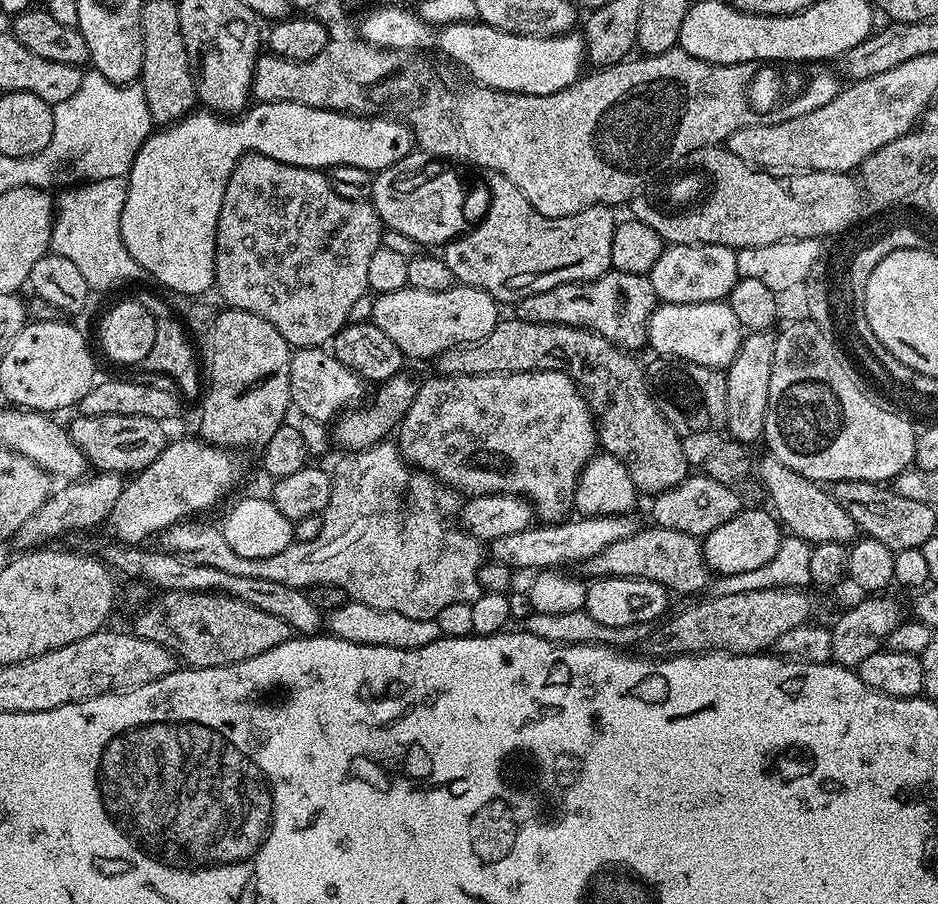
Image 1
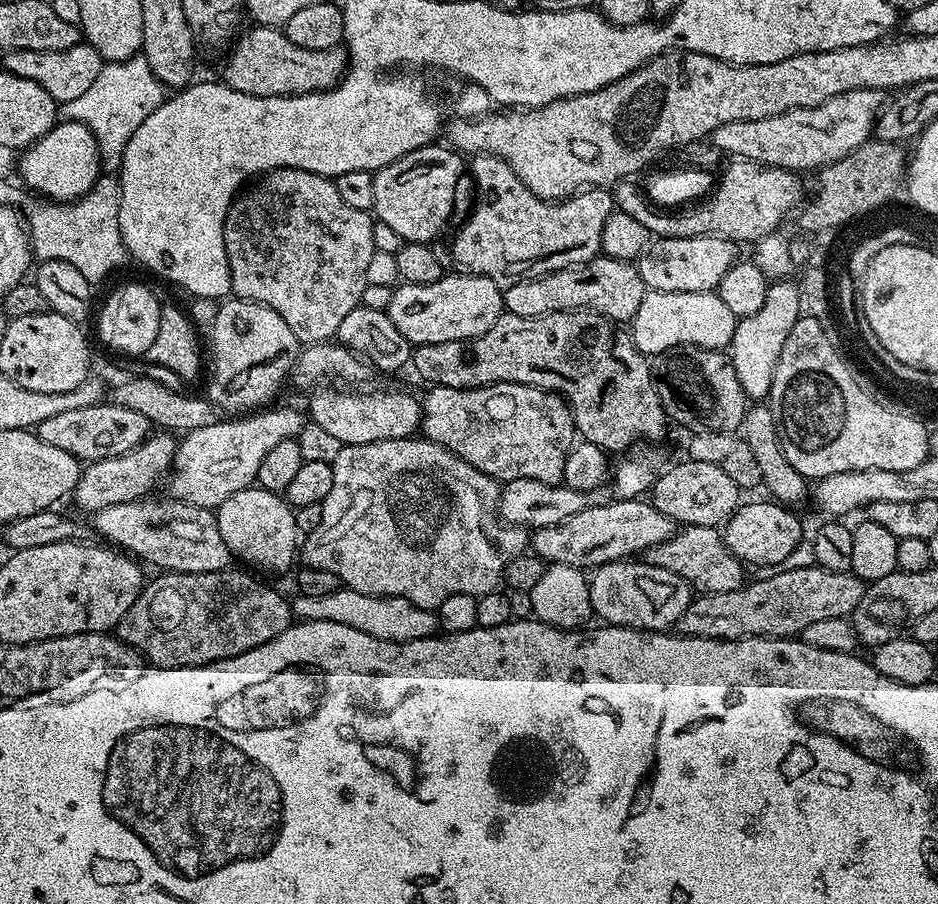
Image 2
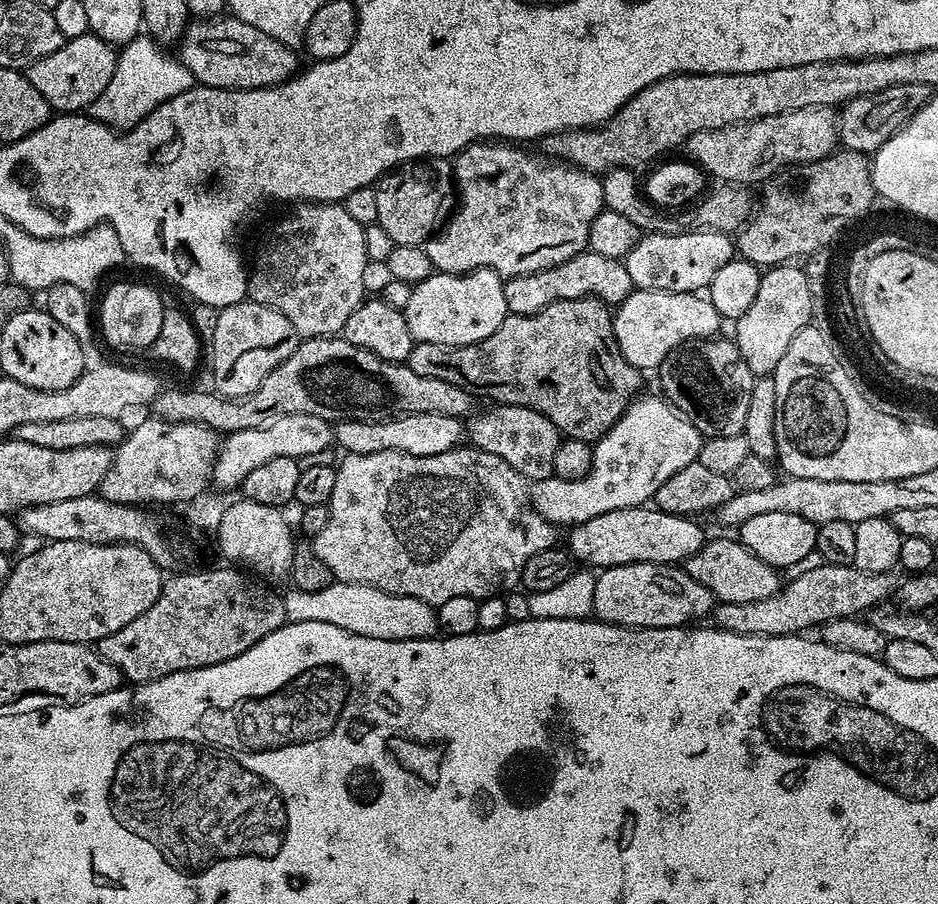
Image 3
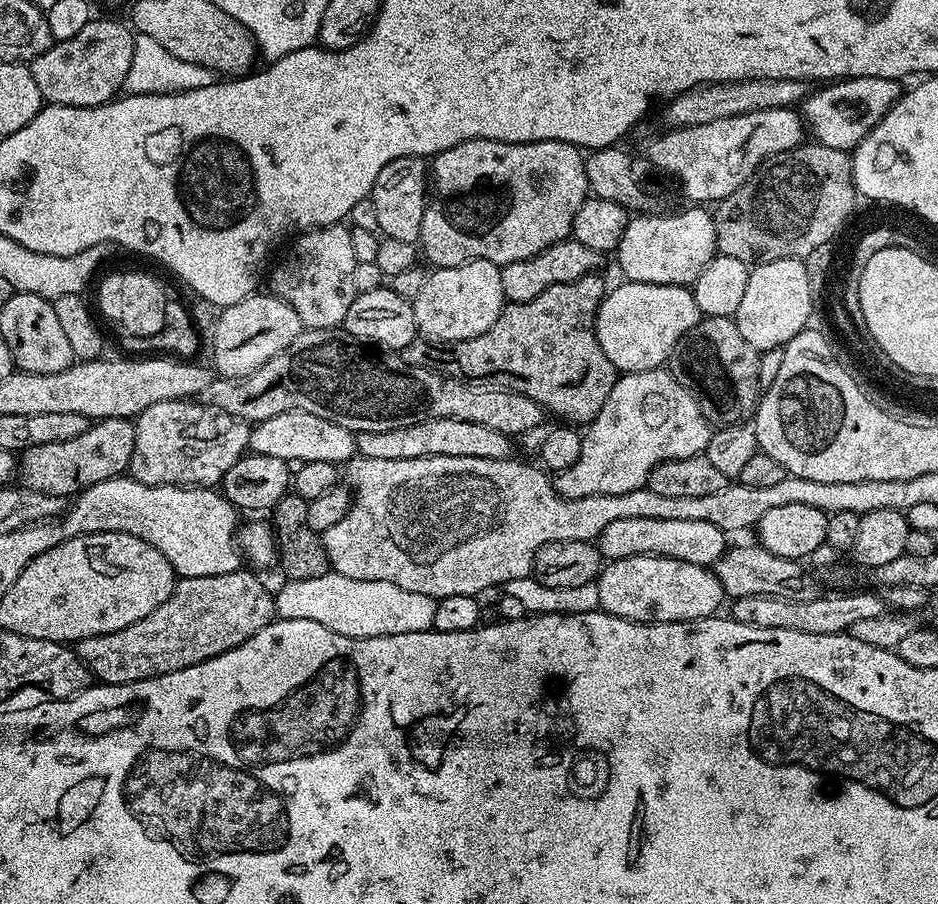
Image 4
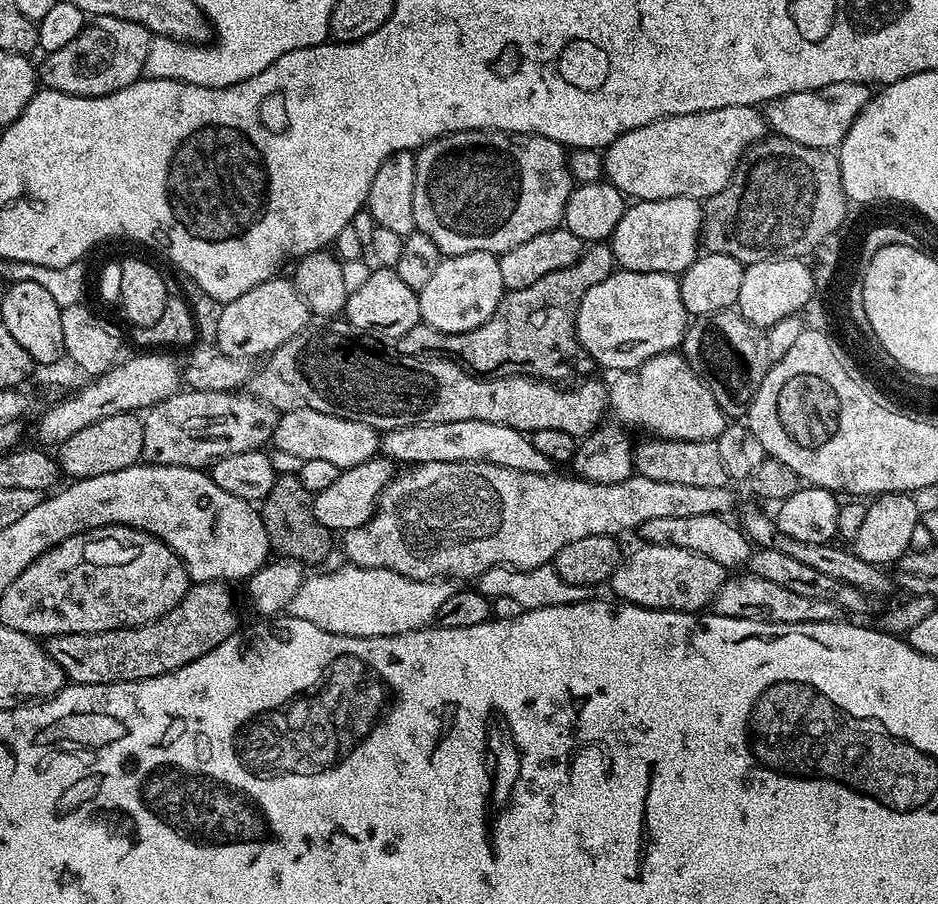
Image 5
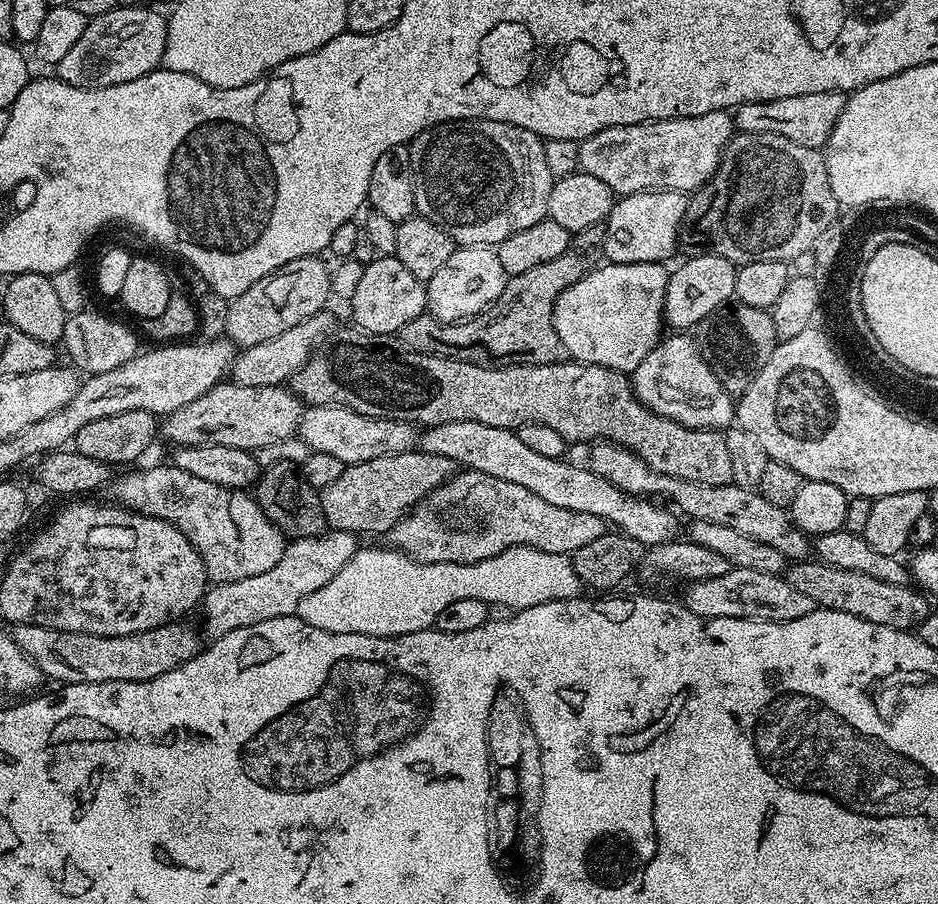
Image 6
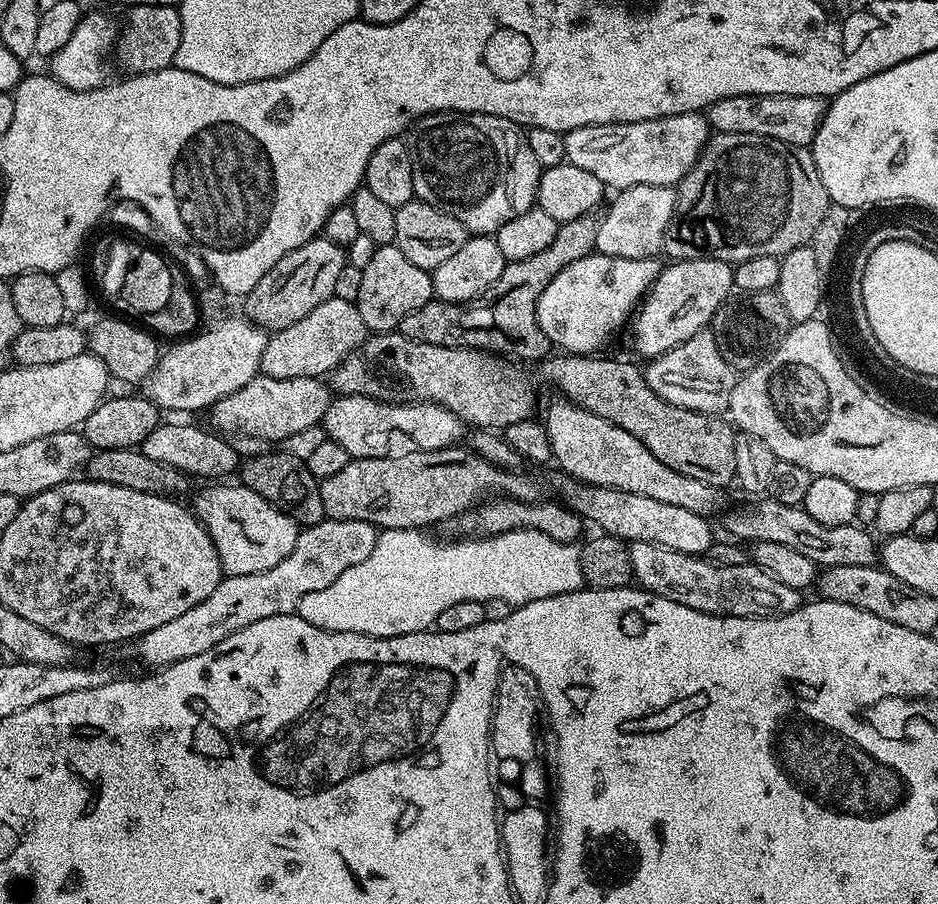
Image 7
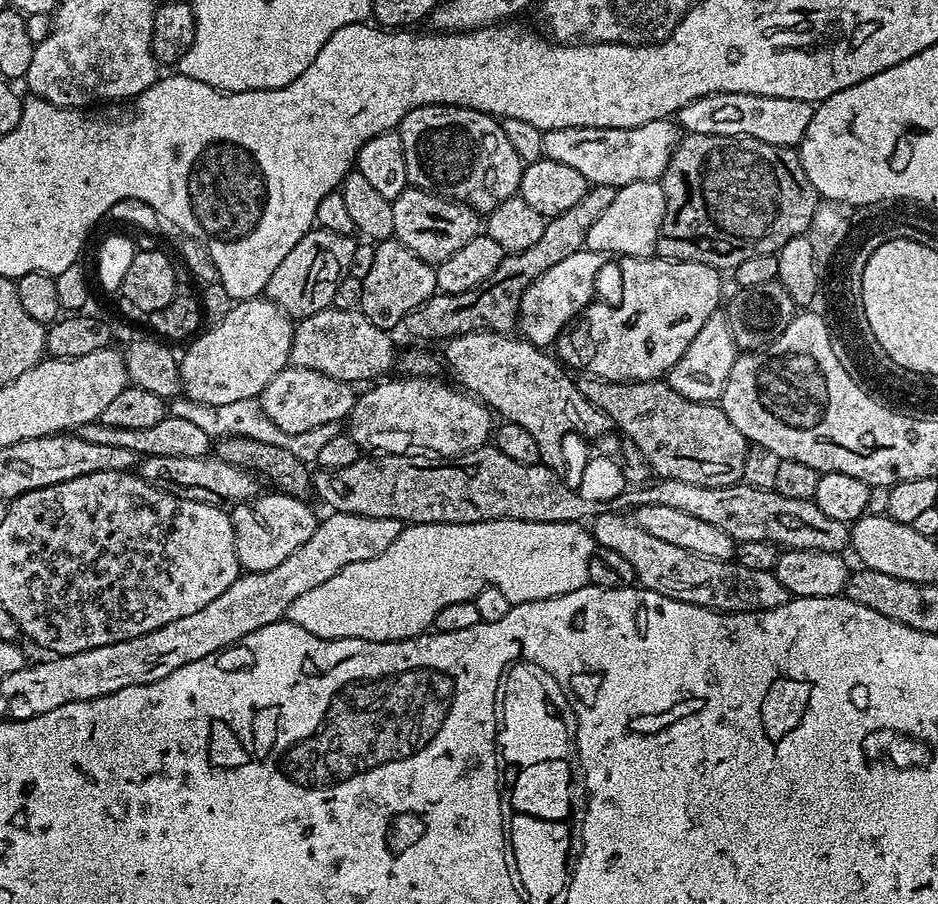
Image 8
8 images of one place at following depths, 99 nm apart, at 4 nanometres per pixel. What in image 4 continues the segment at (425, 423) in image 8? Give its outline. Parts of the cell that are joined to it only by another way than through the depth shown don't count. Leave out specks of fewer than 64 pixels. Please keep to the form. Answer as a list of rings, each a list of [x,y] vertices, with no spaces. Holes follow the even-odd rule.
[[[287,412],[286,414],[274,414],[274,418],[266,418],[265,420],[259,421],[259,423],[252,428],[252,433],[248,439],[248,446],[252,452],[257,452],[258,454],[270,454],[270,458],[282,458],[287,461],[290,459],[300,459],[304,464],[306,462],[314,462],[317,460],[318,462],[330,462],[331,464],[340,466],[351,460],[353,456],[357,455],[355,435],[346,426],[338,426],[338,422],[330,422],[326,418],[318,418],[318,414],[310,414],[309,412]]]

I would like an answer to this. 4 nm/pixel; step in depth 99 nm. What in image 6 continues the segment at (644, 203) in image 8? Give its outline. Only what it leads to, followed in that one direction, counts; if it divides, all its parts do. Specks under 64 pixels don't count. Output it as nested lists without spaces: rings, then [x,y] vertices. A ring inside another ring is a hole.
[[[651,192],[623,197],[614,210],[614,218],[610,218],[607,228],[603,229],[609,261],[630,266],[675,265],[686,248],[684,233],[689,207],[690,196],[686,192]]]

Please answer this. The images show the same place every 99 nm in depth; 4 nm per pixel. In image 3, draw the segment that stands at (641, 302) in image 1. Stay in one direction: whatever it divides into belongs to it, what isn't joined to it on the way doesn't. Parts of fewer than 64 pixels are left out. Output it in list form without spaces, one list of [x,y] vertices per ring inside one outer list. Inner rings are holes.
[[[587,250],[553,268],[529,276],[509,276],[504,280],[506,306],[513,316],[534,314],[548,304],[583,296],[594,296],[609,306],[615,306],[623,302],[633,290],[634,285],[630,282],[630,274],[626,274],[623,260],[606,258]]]

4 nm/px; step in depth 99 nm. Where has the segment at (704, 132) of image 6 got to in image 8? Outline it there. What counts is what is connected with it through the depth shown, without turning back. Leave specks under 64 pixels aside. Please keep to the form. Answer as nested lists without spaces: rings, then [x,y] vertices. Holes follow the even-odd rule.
[[[671,119],[629,128],[550,128],[543,133],[543,155],[578,170],[589,185],[630,186],[630,182],[659,181],[678,143],[678,128]]]

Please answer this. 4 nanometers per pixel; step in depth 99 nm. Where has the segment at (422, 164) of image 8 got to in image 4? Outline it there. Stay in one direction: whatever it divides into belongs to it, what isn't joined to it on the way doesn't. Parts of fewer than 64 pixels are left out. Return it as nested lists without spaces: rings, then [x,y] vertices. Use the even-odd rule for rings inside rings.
[[[467,140],[458,146],[450,146],[450,150],[436,153],[430,160],[430,195],[426,210],[422,214],[422,234],[418,241],[418,248],[423,259],[425,256],[436,268],[458,266],[471,260],[489,260],[503,266],[510,262],[522,262],[526,258],[534,258],[534,254],[542,254],[542,250],[569,239],[574,226],[574,216],[578,214],[578,210],[590,196],[584,169],[585,157],[585,153],[575,144],[561,140],[539,140],[529,144],[511,144],[501,140]]]

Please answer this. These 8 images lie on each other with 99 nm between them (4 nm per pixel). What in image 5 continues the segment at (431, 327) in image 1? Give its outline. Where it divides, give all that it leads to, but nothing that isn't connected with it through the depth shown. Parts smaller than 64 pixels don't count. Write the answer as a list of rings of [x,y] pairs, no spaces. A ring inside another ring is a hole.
[[[471,252],[461,256],[445,256],[438,270],[434,270],[426,286],[422,286],[420,297],[420,319],[434,330],[450,334],[469,332],[498,310],[500,299],[506,289],[502,282],[502,270],[498,270],[498,256],[495,252]]]

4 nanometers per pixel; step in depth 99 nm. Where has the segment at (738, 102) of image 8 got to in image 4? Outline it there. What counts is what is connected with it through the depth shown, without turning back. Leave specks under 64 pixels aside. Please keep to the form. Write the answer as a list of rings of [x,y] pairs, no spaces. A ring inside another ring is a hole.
[[[853,76],[837,80],[811,93],[803,101],[802,119],[811,139],[822,146],[851,153],[866,138],[866,134],[892,108],[902,95],[901,81],[890,78],[862,78]],[[901,87],[901,88],[900,88]],[[816,92],[816,93],[815,93]]]

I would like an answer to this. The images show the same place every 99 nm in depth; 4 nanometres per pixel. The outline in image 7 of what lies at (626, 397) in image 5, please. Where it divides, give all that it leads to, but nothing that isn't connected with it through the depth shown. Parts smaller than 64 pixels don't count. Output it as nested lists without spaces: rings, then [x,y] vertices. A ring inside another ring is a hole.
[[[711,330],[686,338],[686,342],[674,346],[666,354],[651,357],[647,364],[643,374],[650,390],[654,390],[658,398],[674,406],[682,406],[682,410],[694,410],[707,416],[720,416],[728,412],[730,394],[738,376],[726,358],[722,358]]]

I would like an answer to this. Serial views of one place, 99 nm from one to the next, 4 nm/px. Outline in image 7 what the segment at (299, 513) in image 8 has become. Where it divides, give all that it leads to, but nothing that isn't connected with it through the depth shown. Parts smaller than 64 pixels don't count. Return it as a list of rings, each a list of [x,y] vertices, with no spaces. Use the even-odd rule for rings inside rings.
[[[216,482],[204,486],[194,503],[194,511],[200,525],[210,534],[218,550],[221,569],[229,576],[262,574],[270,566],[278,566],[294,550],[301,525],[282,510],[278,510],[266,498],[254,494],[247,486],[233,482]]]

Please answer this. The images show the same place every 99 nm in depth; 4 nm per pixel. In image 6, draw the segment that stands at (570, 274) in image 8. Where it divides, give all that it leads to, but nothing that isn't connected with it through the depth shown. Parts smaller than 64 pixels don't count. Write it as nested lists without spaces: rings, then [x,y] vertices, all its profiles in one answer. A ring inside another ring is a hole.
[[[609,263],[598,274],[586,278],[564,299],[560,306],[560,329],[564,335],[566,346],[570,346],[573,357],[579,363],[593,364],[602,370],[610,370],[617,374],[629,372],[650,350],[662,346],[667,340],[673,339],[674,332],[670,326],[668,311],[668,282],[670,272],[662,264],[629,264]]]

